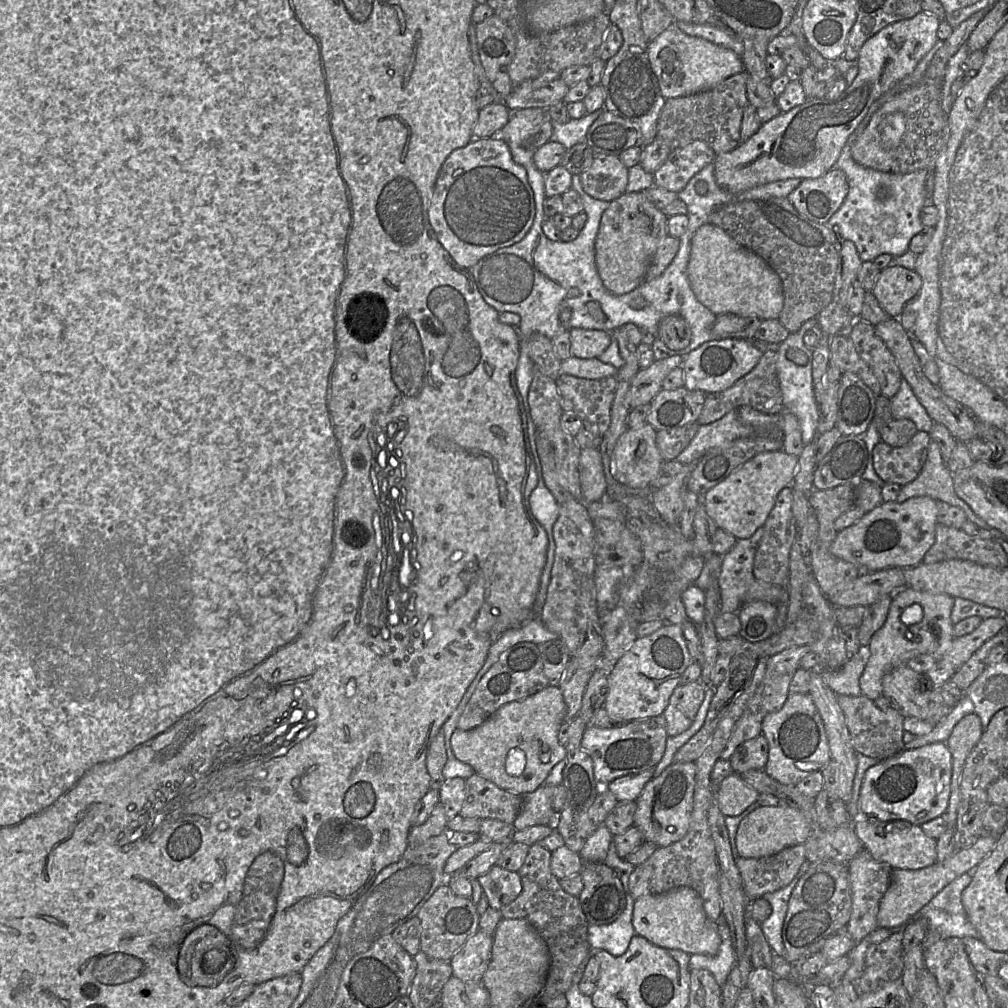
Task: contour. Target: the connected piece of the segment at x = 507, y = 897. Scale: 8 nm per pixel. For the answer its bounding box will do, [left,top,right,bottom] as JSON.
[477,864,522,909]

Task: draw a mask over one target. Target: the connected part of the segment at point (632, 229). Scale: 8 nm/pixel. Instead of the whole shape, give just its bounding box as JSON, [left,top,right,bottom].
[595,192,667,295]

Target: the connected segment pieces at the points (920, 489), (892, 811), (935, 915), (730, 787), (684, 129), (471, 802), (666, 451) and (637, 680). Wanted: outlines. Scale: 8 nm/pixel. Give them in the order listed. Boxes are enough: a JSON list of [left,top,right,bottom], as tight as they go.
[[896,441,1005,541],[858,742,952,825],[911,872,980,939],[715,773,759,817],[657,70,748,154],[460,773,525,824],[656,421,699,460],[604,623,692,723]]

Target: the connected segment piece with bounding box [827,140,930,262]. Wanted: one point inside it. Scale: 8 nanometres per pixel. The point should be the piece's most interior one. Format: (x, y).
(881, 213)

